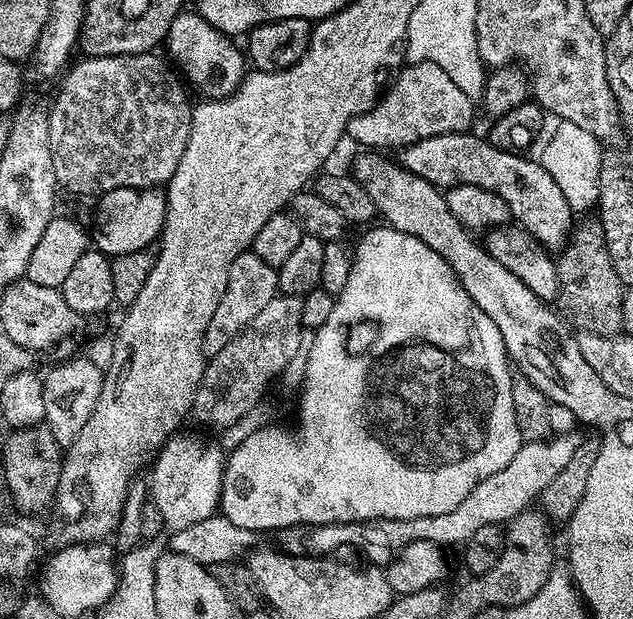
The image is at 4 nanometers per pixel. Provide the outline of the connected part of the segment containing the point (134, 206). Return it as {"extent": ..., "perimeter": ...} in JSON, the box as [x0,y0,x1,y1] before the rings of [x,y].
{"extent":[90,187,166,258],"perimeter":[[[118,187],[106,191],[95,204],[95,224],[90,228],[90,236],[95,249],[111,258],[151,247],[166,221],[166,195],[158,188]]]}

